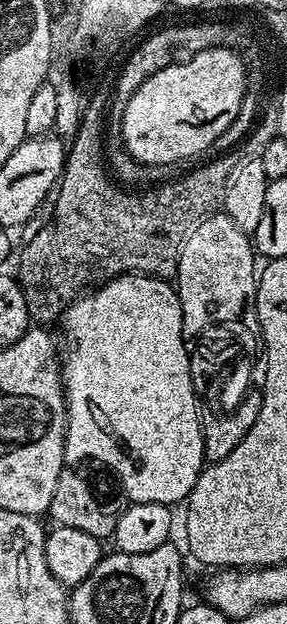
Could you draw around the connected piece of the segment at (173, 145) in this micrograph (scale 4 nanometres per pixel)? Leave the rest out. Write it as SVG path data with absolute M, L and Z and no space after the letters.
M232 48L202 50L191 54L187 59L177 60L164 70L151 75L132 94L126 103L125 117L122 119L122 145L136 161L144 165L172 165L175 161L184 161L187 157L196 157L199 153L211 150L218 135L230 127L242 107L243 97L249 88L246 61Z

